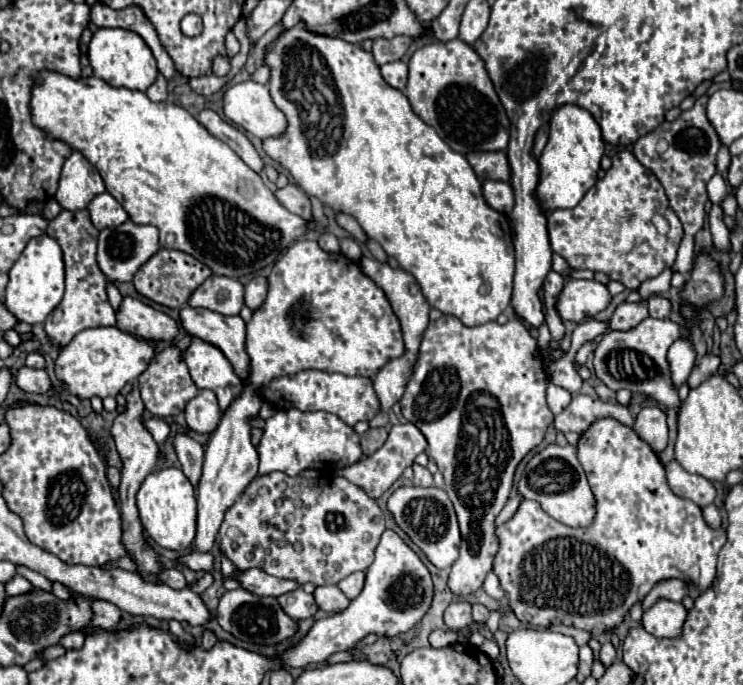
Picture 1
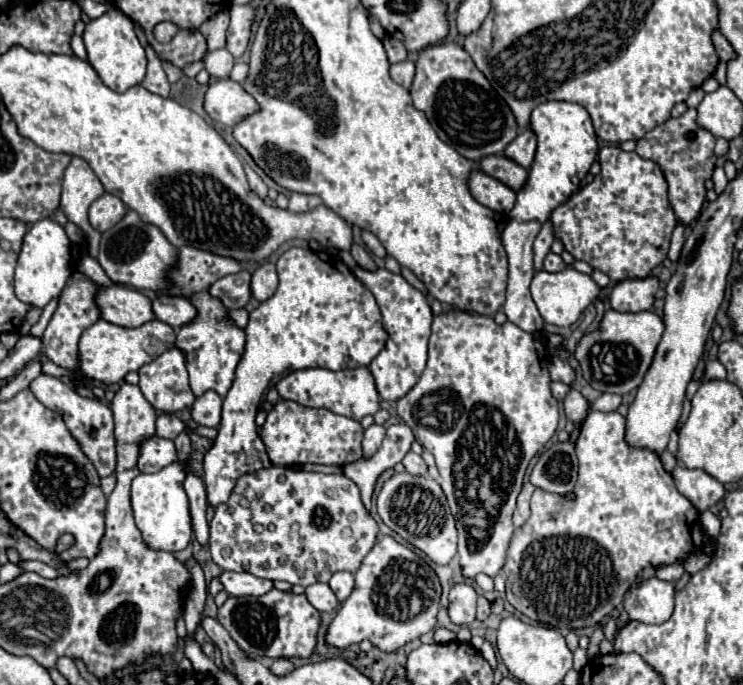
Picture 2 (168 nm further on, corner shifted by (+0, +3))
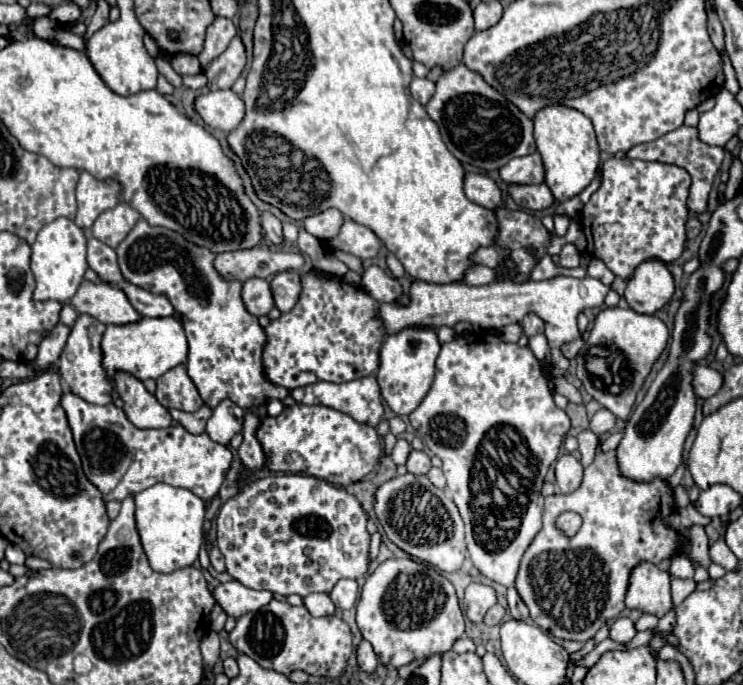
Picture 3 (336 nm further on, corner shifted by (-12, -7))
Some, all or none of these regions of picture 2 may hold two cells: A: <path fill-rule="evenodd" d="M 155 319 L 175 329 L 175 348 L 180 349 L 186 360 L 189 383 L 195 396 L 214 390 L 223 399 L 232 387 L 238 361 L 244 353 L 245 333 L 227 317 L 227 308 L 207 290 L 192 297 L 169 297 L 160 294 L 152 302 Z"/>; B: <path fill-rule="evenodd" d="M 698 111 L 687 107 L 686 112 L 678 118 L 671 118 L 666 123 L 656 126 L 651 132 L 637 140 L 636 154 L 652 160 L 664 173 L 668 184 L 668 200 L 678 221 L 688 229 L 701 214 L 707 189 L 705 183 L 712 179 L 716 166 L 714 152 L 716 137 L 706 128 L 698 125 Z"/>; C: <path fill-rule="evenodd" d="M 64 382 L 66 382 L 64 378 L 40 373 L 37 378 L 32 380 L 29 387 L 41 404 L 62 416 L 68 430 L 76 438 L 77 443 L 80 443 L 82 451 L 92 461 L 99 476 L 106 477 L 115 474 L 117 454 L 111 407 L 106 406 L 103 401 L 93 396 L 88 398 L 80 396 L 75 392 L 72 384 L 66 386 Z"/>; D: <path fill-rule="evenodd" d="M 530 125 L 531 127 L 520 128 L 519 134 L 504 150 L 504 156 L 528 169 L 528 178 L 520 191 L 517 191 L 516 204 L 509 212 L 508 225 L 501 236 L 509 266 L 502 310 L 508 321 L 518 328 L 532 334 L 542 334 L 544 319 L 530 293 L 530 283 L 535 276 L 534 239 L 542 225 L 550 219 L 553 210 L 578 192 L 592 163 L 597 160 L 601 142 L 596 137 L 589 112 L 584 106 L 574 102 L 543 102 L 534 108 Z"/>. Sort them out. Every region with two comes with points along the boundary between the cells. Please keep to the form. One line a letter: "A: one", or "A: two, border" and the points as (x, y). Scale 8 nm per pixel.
A: two, border (189, 298), (196, 309), (196, 314), (188, 323), (175, 331)
B: one
C: one
D: two, border (531, 127), (536, 136), (536, 147), (533, 160), (528, 169)

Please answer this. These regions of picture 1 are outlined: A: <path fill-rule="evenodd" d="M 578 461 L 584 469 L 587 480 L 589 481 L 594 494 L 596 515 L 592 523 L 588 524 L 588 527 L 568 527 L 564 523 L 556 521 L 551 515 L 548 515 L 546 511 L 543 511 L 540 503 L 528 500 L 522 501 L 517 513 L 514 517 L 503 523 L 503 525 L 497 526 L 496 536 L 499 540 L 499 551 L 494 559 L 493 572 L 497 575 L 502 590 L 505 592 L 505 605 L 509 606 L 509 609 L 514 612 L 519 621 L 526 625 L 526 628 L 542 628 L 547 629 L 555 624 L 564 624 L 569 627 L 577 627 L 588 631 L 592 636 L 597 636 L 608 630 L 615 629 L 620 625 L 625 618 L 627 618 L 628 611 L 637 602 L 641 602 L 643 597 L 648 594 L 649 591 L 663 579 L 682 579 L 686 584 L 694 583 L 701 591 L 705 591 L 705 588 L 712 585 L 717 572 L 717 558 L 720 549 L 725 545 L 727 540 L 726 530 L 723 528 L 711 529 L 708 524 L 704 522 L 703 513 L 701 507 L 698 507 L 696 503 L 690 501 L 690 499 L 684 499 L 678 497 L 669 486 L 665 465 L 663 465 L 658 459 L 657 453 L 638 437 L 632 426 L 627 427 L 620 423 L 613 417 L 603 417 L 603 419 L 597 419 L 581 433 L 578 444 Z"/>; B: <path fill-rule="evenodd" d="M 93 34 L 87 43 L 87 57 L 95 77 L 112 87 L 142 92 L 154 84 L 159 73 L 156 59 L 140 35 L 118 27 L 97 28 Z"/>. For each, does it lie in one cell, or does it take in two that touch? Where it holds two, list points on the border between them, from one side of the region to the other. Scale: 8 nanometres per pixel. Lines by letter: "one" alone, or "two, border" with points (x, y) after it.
A: one
B: one

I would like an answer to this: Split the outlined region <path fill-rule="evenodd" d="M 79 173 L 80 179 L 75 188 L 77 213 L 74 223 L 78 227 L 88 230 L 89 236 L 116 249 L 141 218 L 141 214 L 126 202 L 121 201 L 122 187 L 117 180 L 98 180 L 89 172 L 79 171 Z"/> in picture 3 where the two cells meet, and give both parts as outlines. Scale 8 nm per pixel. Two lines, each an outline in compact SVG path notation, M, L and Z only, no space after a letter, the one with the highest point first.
M89 172L79 173L80 179L75 188L77 213L74 223L88 230L102 212L120 203L122 187L117 180L98 180Z
M120 201L115 208L105 210L88 229L89 236L108 244L110 248L120 245L128 236L141 214L126 202Z

